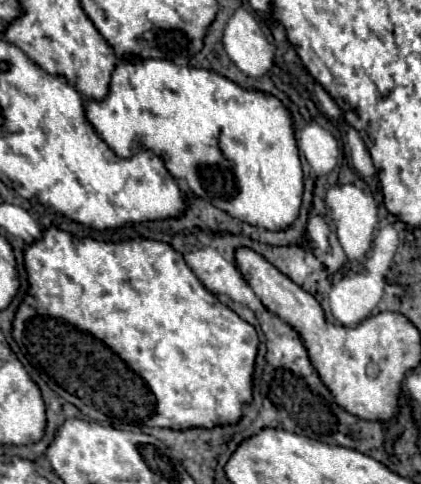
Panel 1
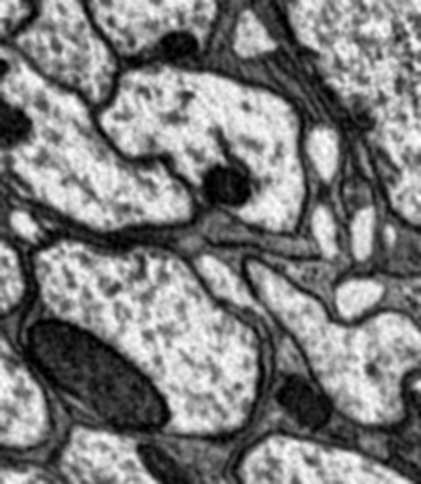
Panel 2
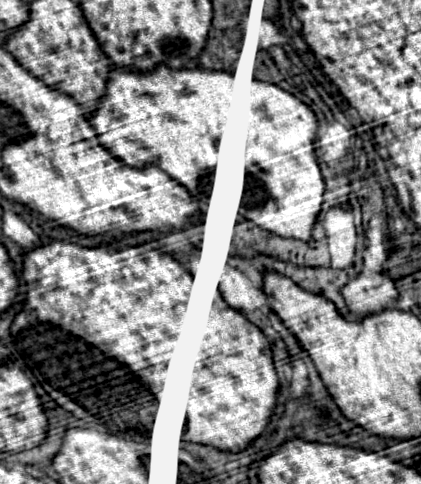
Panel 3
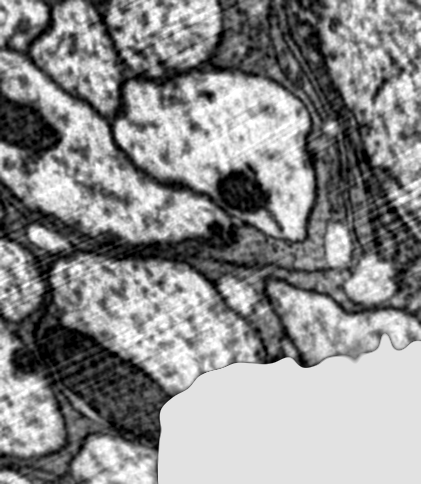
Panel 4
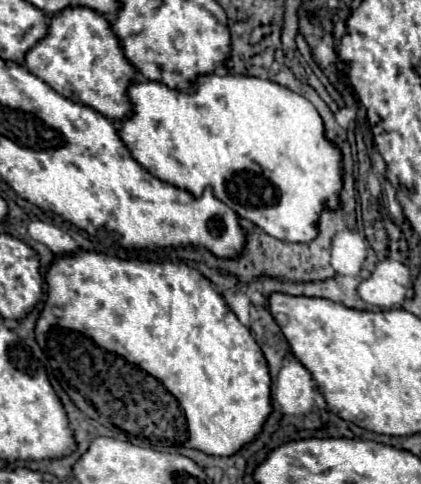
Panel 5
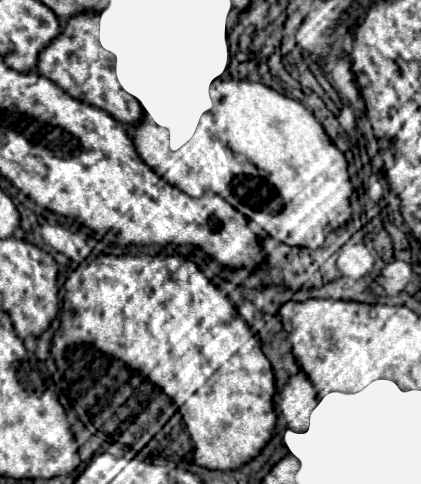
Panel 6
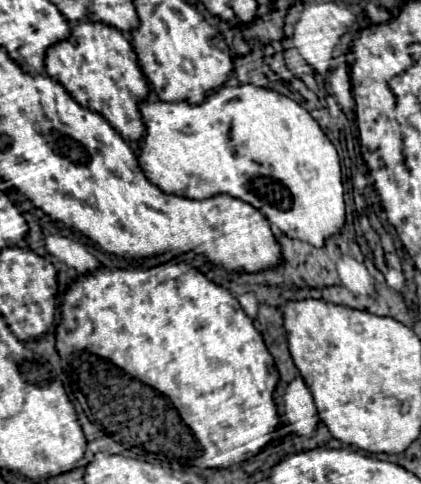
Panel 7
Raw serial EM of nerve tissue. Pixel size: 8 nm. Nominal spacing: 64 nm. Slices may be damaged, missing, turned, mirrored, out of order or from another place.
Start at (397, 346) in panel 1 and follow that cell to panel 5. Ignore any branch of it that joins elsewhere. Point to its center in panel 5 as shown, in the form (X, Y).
(377, 364)

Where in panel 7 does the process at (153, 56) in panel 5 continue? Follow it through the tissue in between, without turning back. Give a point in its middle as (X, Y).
(183, 59)

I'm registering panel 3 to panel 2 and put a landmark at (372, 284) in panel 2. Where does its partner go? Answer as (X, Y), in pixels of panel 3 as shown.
(376, 285)

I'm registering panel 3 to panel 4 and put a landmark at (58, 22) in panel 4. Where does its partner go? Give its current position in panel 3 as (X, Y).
(43, 22)

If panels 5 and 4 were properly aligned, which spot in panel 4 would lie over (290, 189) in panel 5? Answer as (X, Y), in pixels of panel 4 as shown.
(287, 194)

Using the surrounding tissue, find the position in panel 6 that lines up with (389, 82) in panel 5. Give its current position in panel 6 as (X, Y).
(390, 92)

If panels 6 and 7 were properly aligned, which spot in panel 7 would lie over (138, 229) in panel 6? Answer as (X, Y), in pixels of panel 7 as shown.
(134, 238)

